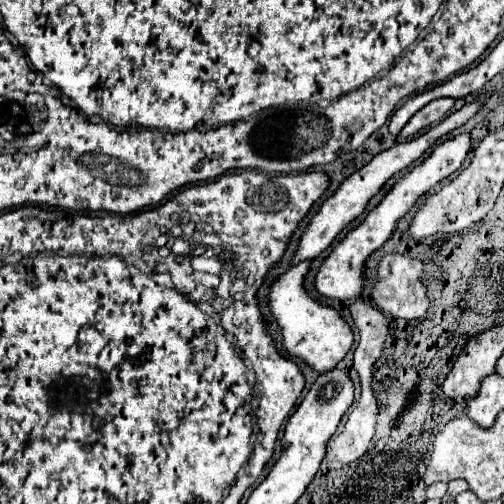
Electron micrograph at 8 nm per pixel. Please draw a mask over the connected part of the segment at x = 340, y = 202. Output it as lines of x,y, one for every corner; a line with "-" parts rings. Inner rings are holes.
473,102
473,104
463,106
461,110
451,112
451,114
449,114
445,120
441,120
437,126
429,128
427,132
419,134
417,138
413,138
413,140
409,140
409,142
395,144
393,148
379,152
369,164
365,164
361,170
357,170
357,172
353,172
349,178
345,178
343,184
335,190
335,194
331,194
331,196
321,204
321,208
317,210
317,214
313,214
313,218
309,220
307,228
305,228
301,240
299,240
299,246
297,246
295,254
293,254
291,266
299,264
299,262
305,262
305,260
313,260
315,256
319,256
319,254
335,240
335,236
337,236
351,220
355,220
355,218
365,210
367,202
379,192
379,188
381,188
395,172
399,172
399,170
407,168
409,164
413,164
413,162
415,162
429,146
433,146
441,136
445,136
447,132
451,132
451,130
463,126
479,108
481,108
481,104
479,104
479,102

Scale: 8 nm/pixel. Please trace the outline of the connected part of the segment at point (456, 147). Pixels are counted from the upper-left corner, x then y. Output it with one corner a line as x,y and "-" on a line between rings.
459,134
455,138
449,138
441,144
435,146
435,150
413,170
409,170
403,178
399,178
393,188
383,196
383,200
367,214
367,218
353,228
333,250
327,258
323,258
321,268
315,276
315,288
321,296
331,298
331,300
351,300
355,296
361,296
361,288
363,288
363,264
369,258
369,254
377,248
383,246
383,242
387,242
387,238
391,236
391,232
395,230
395,224
399,222
399,218
417,202
419,196
423,196
427,190
431,190
437,182
441,182
443,178
447,178
449,174
453,174
455,170
461,168
467,152
471,150
471,138
469,134

